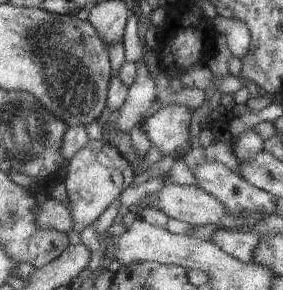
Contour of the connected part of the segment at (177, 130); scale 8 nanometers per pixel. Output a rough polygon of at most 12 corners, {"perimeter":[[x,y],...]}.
{"perimeter":[[169,104],[143,120],[142,131],[174,160],[191,149],[195,111]]}

